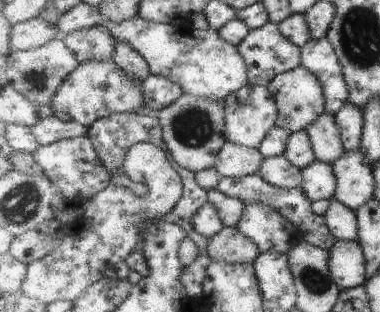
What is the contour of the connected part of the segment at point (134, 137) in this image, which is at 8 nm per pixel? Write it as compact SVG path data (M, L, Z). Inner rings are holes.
M145 112L111 115L111 117L105 117L105 119L96 121L90 127L88 135L91 141L93 141L93 145L97 148L97 151L99 151L101 161L103 161L107 169L111 171L112 183L115 183L115 185L123 185L123 187L129 187L129 189L137 193L137 195L147 195L149 191L147 186L141 182L133 181L133 179L127 175L125 161L127 161L127 155L129 155L131 148L139 143L155 143L155 145L161 146L161 149L165 149L165 152L168 152L162 121L159 117Z

